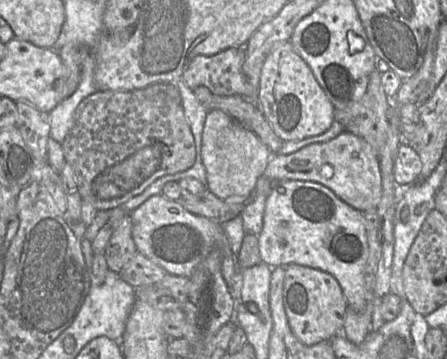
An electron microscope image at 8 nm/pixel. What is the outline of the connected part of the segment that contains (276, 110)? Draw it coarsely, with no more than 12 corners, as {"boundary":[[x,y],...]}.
{"boundary":[[290,41],[276,43],[257,106],[284,142],[320,135],[336,109]]}

